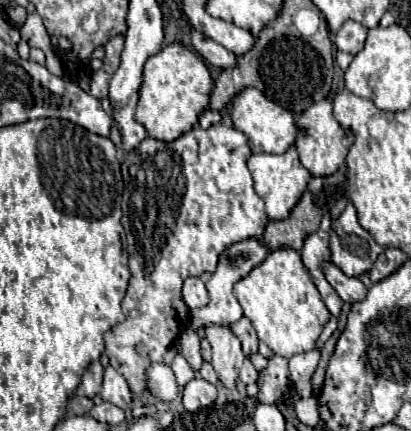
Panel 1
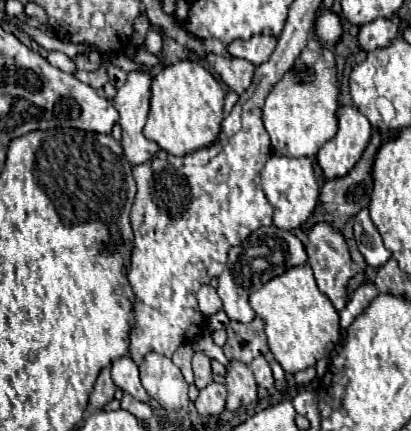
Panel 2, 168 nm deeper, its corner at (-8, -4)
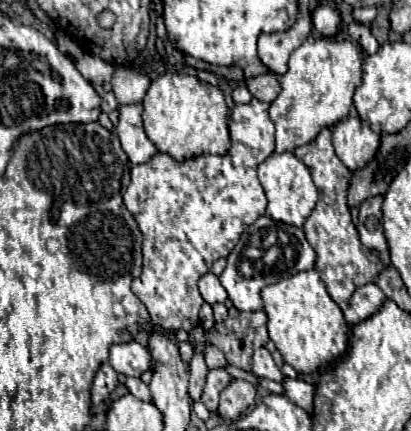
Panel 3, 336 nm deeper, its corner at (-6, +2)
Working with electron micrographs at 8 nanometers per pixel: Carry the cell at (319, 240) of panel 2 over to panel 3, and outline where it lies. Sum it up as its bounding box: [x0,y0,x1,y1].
[292,128,384,310]

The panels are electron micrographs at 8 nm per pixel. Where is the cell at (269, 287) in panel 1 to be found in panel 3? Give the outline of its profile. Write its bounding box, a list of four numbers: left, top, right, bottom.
[260,270,348,374]

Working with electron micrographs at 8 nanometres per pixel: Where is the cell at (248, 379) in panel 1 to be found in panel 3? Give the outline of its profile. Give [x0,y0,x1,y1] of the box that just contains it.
[252,348,284,382]

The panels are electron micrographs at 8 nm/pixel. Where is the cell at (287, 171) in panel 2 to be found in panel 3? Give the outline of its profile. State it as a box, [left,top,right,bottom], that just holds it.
[258,152,318,226]

